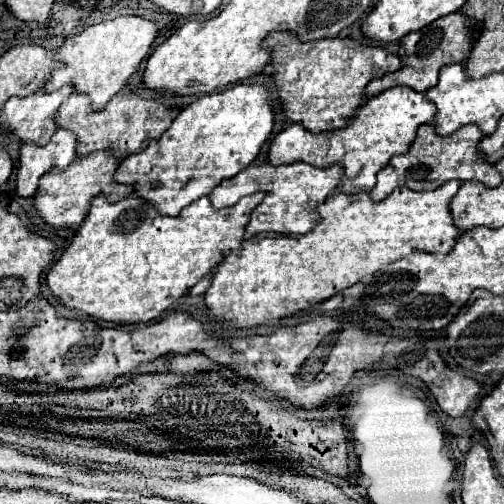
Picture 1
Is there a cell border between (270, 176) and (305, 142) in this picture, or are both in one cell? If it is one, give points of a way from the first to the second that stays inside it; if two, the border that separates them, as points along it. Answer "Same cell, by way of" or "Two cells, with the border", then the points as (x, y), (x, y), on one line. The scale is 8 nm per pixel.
Two cells, with the border (269, 161), (275, 166), (295, 163), (296, 161), (310, 163), (310, 165), (314, 165), (317, 168), (341, 165), (345, 169), (345, 175), (340, 185)

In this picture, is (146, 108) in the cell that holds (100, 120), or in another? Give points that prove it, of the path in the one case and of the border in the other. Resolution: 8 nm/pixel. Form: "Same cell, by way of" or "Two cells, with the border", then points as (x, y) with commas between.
Same cell, by way of (122, 105)

